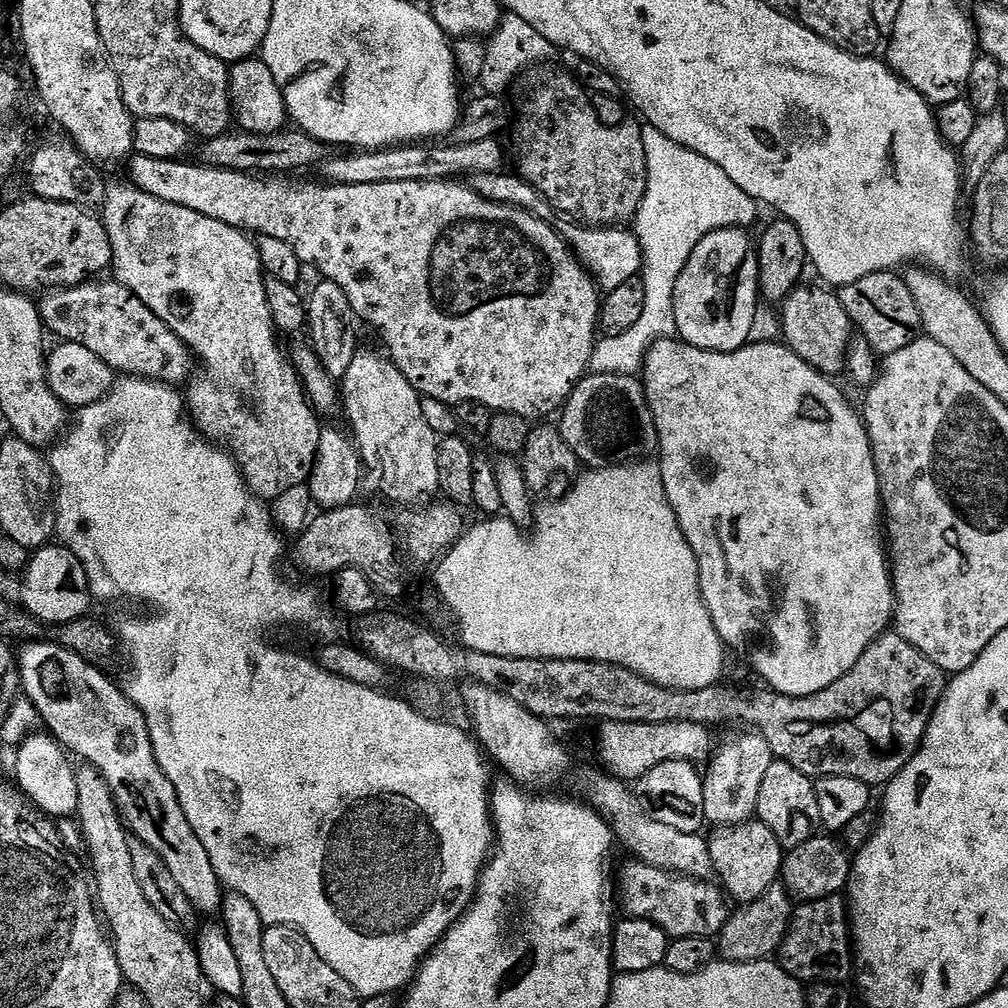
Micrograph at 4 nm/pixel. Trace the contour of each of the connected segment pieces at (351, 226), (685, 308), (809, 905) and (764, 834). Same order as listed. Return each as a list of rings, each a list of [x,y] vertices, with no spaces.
[[[133,155],[132,176],[130,182],[138,190],[158,198],[162,202],[170,202],[174,206],[186,206],[186,210],[194,210],[198,214],[206,214],[206,218],[214,218],[226,226],[234,226],[245,234],[257,237],[269,236],[282,238],[294,249],[294,254],[306,266],[317,268],[325,281],[332,281],[345,291],[355,315],[365,320],[372,328],[380,331],[384,344],[388,347],[387,355],[400,373],[407,378],[421,397],[437,400],[449,406],[462,403],[478,402],[496,412],[512,412],[522,416],[529,422],[536,422],[539,416],[559,413],[568,403],[569,396],[577,384],[589,371],[592,352],[598,341],[596,326],[601,323],[602,292],[588,269],[580,263],[573,253],[569,241],[563,240],[551,227],[547,220],[540,220],[524,208],[512,204],[499,204],[487,200],[459,179],[431,180],[430,182],[378,182],[374,186],[354,186],[353,184],[291,184],[291,179],[280,174],[253,174],[236,172],[233,169],[211,168],[201,162],[187,164],[187,159],[163,160],[141,155]]]
[[[724,228],[718,229],[716,232],[708,233],[694,247],[693,253],[690,254],[689,261],[685,264],[685,269],[682,270],[681,276],[677,279],[677,285],[674,286],[674,317],[677,319],[677,330],[679,339],[686,344],[692,344],[695,348],[704,348],[708,352],[736,352],[745,344],[749,343],[752,332],[752,327],[756,324],[756,303],[761,303],[762,297],[760,294],[760,267],[758,266],[758,258],[756,257],[756,244],[748,237],[749,233],[745,229]]]
[[[843,895],[801,903],[778,953],[778,963],[796,980],[812,984],[848,984],[854,976],[854,932]]]
[[[759,822],[735,824],[732,828],[716,828],[713,833],[713,836],[707,837],[707,841],[712,867],[715,875],[720,875],[719,883],[723,891],[733,901],[736,899],[735,903],[740,906],[766,895],[769,888],[777,883],[784,867],[786,852],[780,847],[778,838],[774,838],[771,830]]]

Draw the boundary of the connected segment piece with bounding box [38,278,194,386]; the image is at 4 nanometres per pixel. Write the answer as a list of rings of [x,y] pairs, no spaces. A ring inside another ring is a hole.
[[[114,278],[104,279],[99,282],[78,284],[74,288],[49,291],[43,297],[45,300],[41,299],[38,304],[45,329],[51,335],[53,332],[54,335],[60,336],[56,338],[61,341],[86,346],[86,350],[102,358],[102,362],[106,362],[106,366],[111,368],[113,373],[142,376],[146,380],[156,380],[159,384],[180,386],[192,372],[192,364],[194,365],[192,351],[184,345],[182,338],[178,338],[178,334],[174,334],[174,330],[170,330],[170,326],[166,326],[166,322],[162,322],[162,318],[158,318],[158,314],[154,314],[154,310],[150,310],[150,306],[146,306],[146,302],[142,302],[142,298],[138,298],[138,294],[134,294]]]

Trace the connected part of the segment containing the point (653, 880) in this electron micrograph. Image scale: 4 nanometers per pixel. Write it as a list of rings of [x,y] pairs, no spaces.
[[[631,863],[625,866],[624,877],[621,880],[619,877],[618,880],[618,904],[625,917],[646,918],[650,922],[662,926],[662,930],[666,930],[673,938],[719,937],[720,931],[724,929],[728,921],[730,907],[728,908],[729,901],[726,899],[725,893],[715,883],[712,885],[712,882],[708,880],[691,880],[688,876],[660,870],[649,864]]]

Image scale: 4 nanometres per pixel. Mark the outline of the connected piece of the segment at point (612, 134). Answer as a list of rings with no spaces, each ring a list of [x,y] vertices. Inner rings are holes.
[[[555,63],[538,64],[535,67],[530,67],[521,72],[515,78],[514,92],[516,90],[516,104],[514,102],[514,131],[516,130],[516,148],[520,151],[520,157],[517,158],[516,164],[518,175],[530,186],[534,186],[540,191],[540,195],[552,204],[552,207],[557,213],[565,212],[568,216],[573,216],[581,225],[589,228],[615,228],[617,226],[628,226],[635,221],[639,214],[639,208],[643,206],[643,198],[647,192],[647,160],[646,150],[643,148],[643,134],[641,125],[626,122],[617,128],[610,126],[602,126],[602,122],[598,118],[598,114],[592,105],[592,96],[575,75],[570,71],[567,72],[564,68],[558,68]]]

